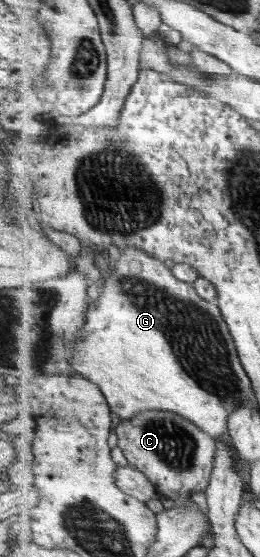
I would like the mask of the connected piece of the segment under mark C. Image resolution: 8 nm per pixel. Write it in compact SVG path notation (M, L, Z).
M144 411L132 419L122 420L115 432L128 465L144 472L159 496L174 501L174 506L196 505L190 500L192 494L208 489L215 470L217 440L191 420L172 412Z

